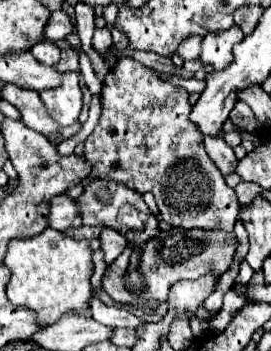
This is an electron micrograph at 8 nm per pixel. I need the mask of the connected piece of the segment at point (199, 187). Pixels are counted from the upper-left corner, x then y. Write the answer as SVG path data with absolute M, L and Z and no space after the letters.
M120 57L108 75L110 77L104 77L100 93L100 121L84 143L84 159L92 165L92 171L82 183L90 183L96 177L114 179L126 183L138 193L150 191L156 197L162 219L172 227L198 227L232 233L240 209L236 193L226 185L224 175L218 171L218 167L214 167L202 147L202 133L188 117L192 109L188 103L188 91L162 81L154 71L134 61L132 57Z

